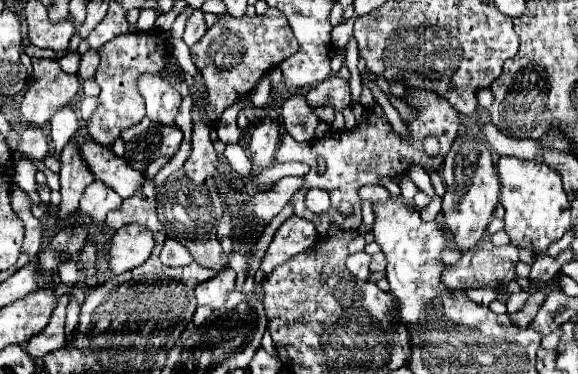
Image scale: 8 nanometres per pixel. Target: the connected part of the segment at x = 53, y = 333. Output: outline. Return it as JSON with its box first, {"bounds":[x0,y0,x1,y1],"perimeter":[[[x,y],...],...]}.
{"bounds":[27,295,69,357],"perimeter":[[[61,295],[57,309],[53,311],[47,327],[29,339],[27,353],[31,357],[43,357],[45,353],[65,345],[65,309],[67,309],[67,303],[69,303],[69,297]]]}

